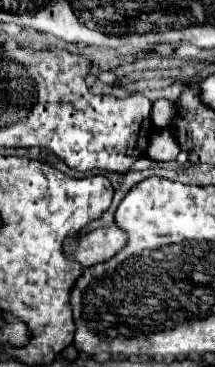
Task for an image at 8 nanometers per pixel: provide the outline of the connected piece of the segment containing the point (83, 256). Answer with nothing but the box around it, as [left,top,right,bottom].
[65,228,127,268]

